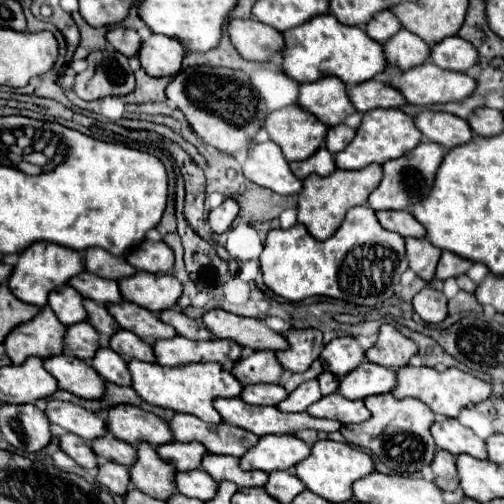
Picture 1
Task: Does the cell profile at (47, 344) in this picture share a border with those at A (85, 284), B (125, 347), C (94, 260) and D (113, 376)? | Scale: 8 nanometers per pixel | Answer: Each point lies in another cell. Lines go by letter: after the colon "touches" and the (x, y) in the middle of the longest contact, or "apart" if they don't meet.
A: apart
B: apart
C: apart
D: apart

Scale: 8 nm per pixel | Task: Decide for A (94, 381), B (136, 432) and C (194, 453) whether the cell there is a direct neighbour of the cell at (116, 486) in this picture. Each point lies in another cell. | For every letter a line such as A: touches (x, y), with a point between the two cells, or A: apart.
A: apart
B: apart
C: apart

